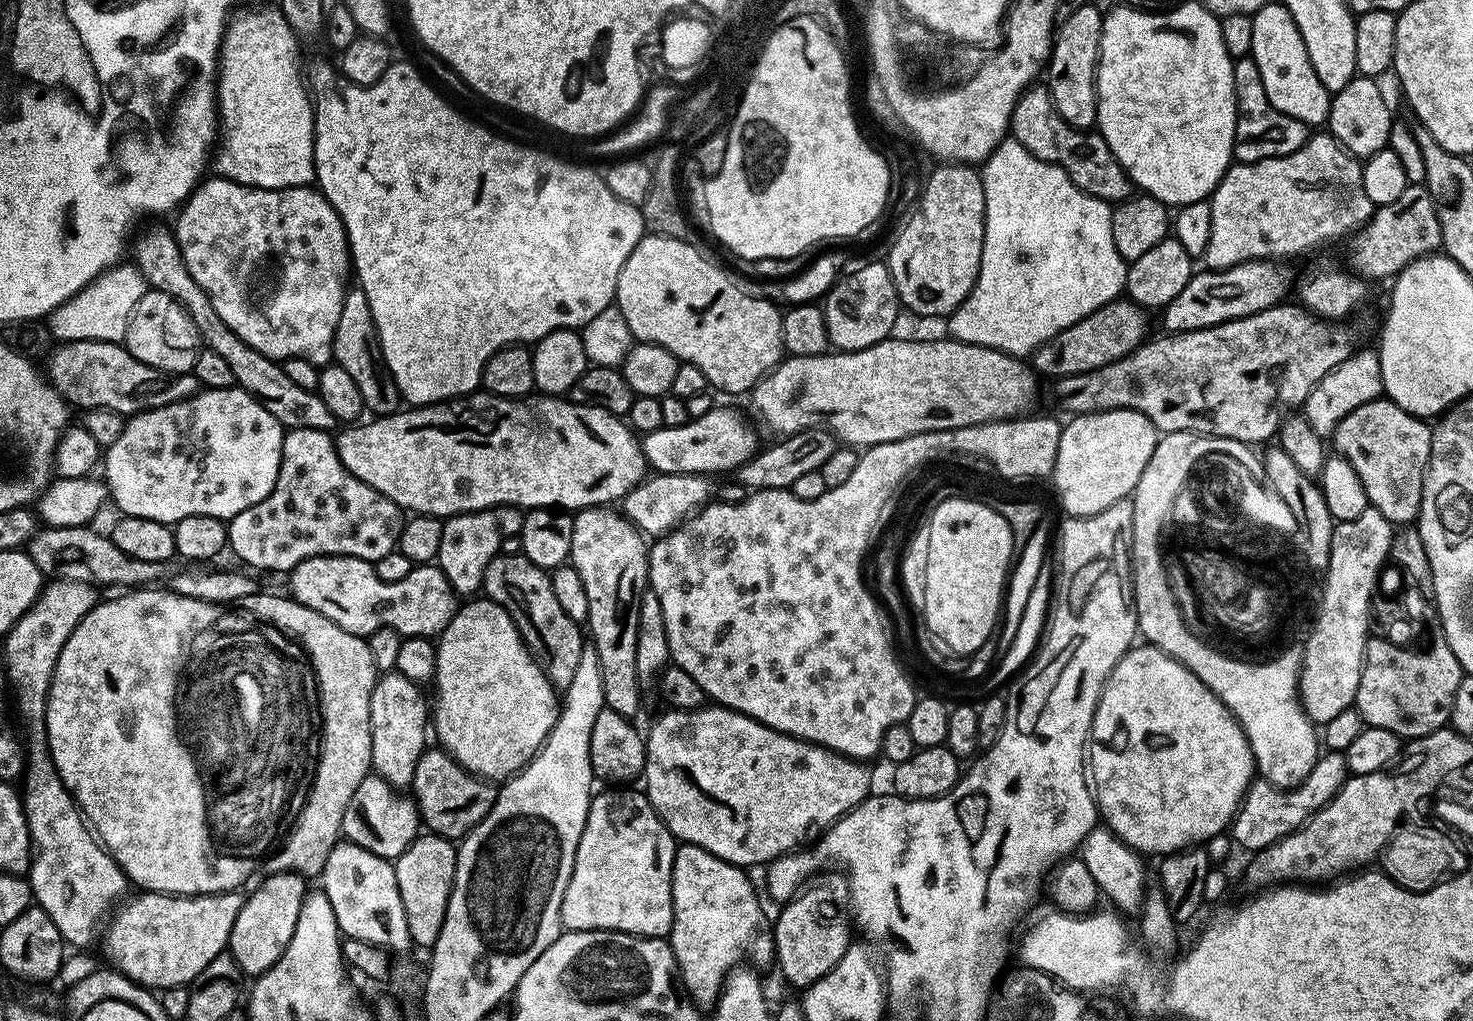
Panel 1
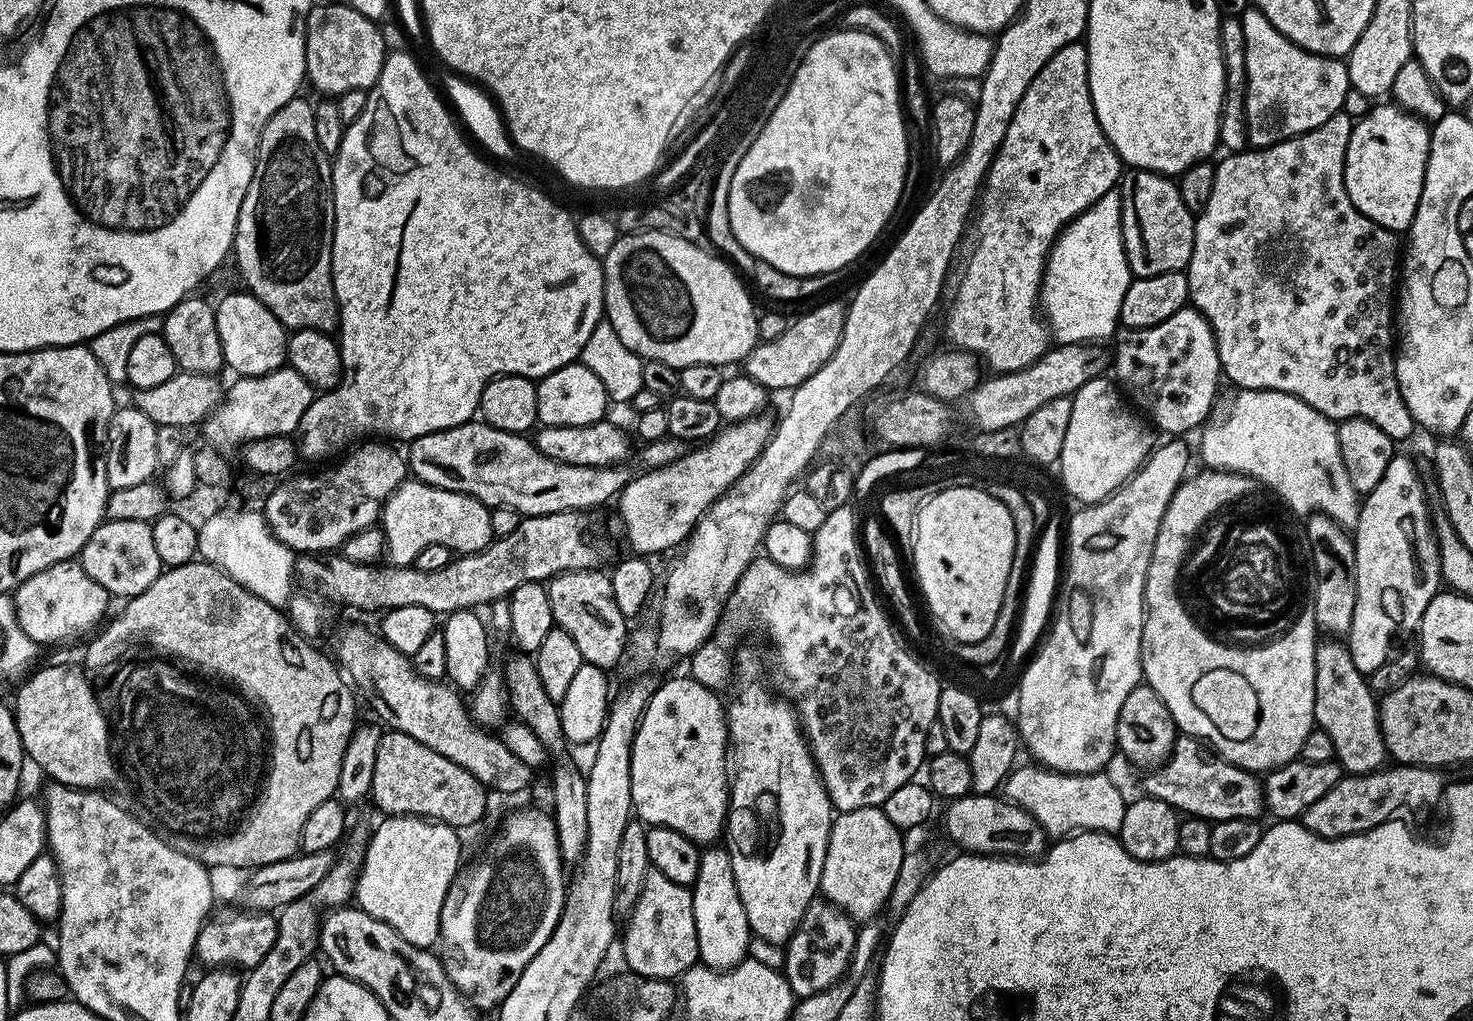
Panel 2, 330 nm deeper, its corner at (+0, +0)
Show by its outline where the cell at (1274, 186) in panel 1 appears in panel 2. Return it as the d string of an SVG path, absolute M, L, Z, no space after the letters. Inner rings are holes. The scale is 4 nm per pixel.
M1341 110L1334 114L1334 118L1306 134L1272 144L1268 148L1234 152L1225 155L1225 160L1216 164L1214 191L1210 193L1210 202L1206 202L1203 212L1195 217L1194 250L1186 269L1188 299L1191 307L1199 310L1212 328L1218 346L1221 373L1227 379L1229 376L1237 384L1237 389L1285 392L1306 402L1306 406L1318 410L1318 414L1328 420L1369 420L1374 422L1374 426L1378 426L1378 430L1386 430L1393 442L1400 442L1411 434L1414 421L1398 386L1394 355L1394 289L1398 284L1398 236L1388 228L1378 226L1378 222L1363 216L1354 206L1354 202L1350 202L1350 194L1346 194L1344 163L1353 123L1353 117Z

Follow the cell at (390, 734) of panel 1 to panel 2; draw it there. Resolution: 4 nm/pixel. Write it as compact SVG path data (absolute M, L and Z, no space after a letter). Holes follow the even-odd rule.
M371 823L356 824L353 828L351 825L346 832L346 842L339 845L334 866L330 866L330 874L326 874L326 878L322 878L322 882L318 882L318 886L314 886L314 890L310 890L310 894L279 909L279 932L273 944L274 951L290 952L294 956L300 954L300 961L304 964L313 955L312 948L314 952L314 941L318 936L318 921L322 916L319 908L324 908L323 910L343 908L353 899L356 893L356 880L360 877L360 867L364 865L364 855L372 840L372 829Z

